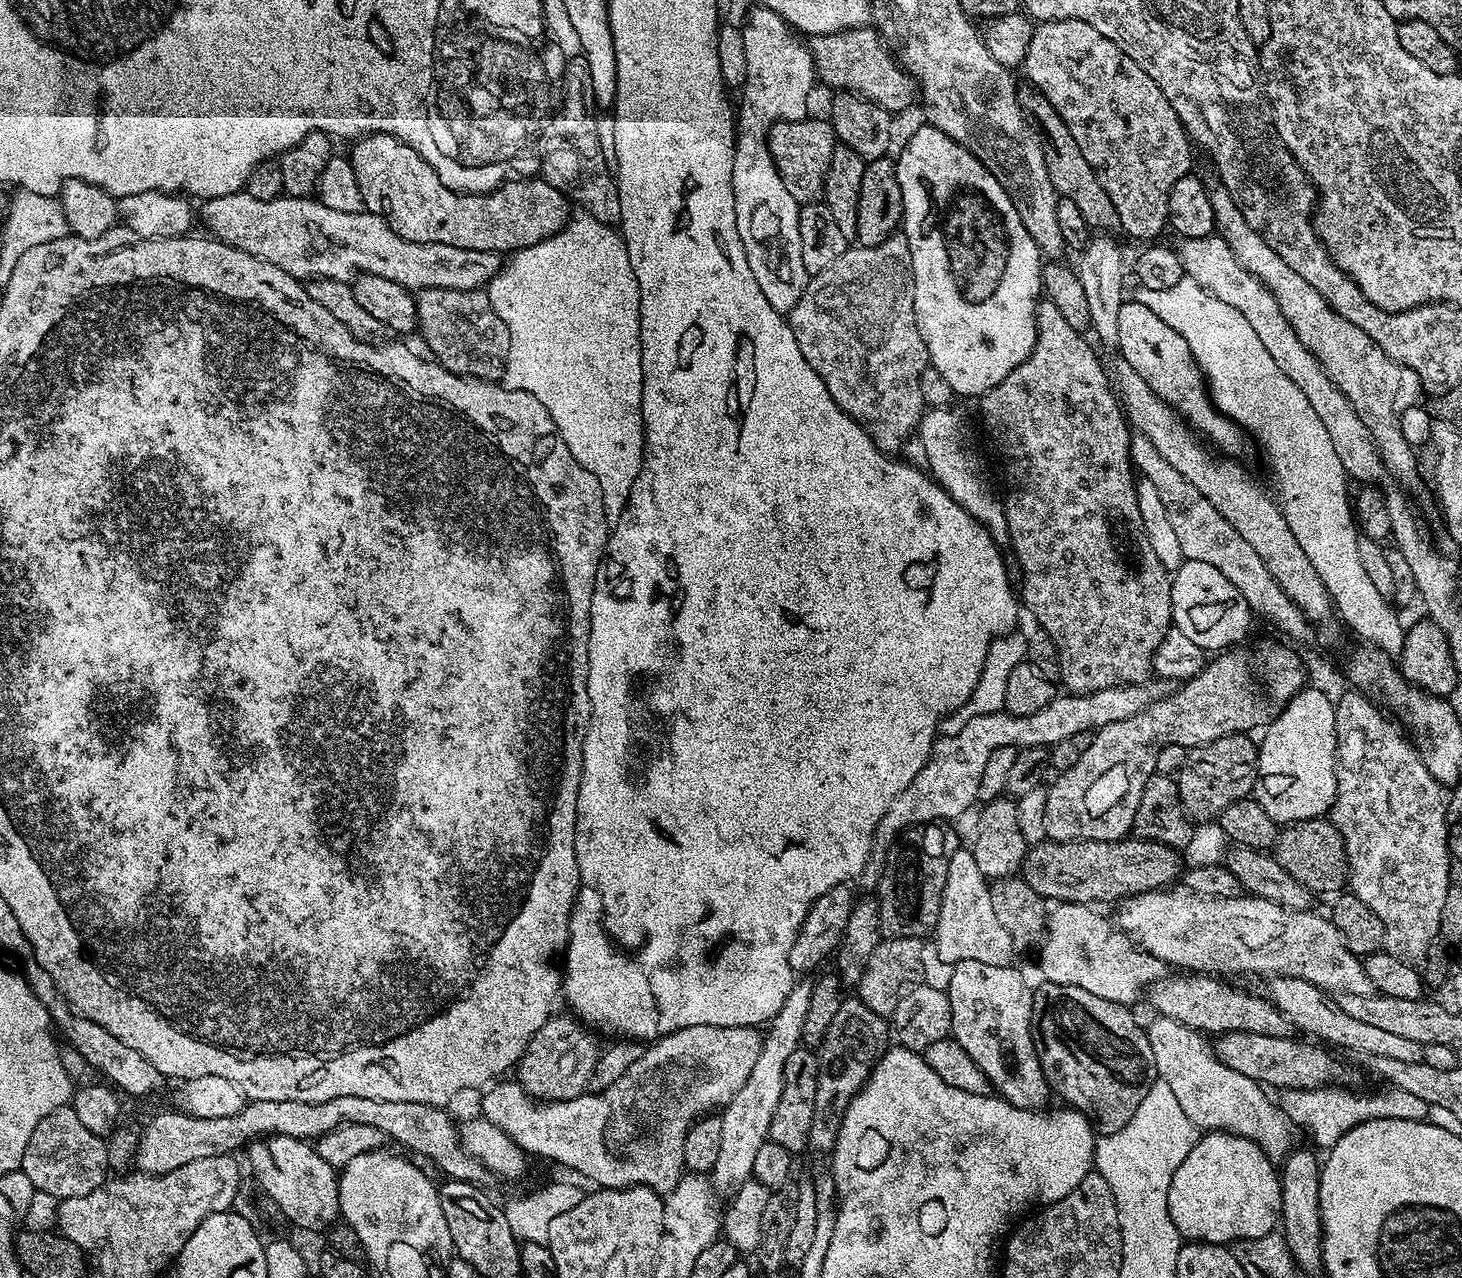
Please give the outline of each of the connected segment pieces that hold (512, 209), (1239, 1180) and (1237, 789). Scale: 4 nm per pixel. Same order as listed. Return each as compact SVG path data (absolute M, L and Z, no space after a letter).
M373 132L353 144L350 159L358 190L362 190L364 211L383 218L394 234L410 242L511 254L558 234L568 225L568 197L542 178L513 178L486 194L455 192L438 178L418 148L411 148L397 136Z
M1205 1131L1186 1154L1186 1162L1174 1170L1168 1195L1170 1218L1188 1242L1231 1246L1237 1240L1262 1238L1277 1231L1282 1210L1282 1186L1277 1165L1250 1138L1232 1132Z
M1248 734L1218 736L1216 739L1188 748L1186 762L1178 777L1180 801L1193 821L1215 821L1226 806L1249 799L1256 787L1256 753L1258 744Z

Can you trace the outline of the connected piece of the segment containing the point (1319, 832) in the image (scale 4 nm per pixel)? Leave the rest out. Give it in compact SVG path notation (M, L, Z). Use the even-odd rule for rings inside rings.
M1331 819L1300 820L1287 825L1277 835L1274 855L1283 868L1290 870L1290 874L1294 874L1294 878L1298 878L1298 882L1302 882L1314 894L1336 894L1343 889L1340 888L1343 884L1345 887L1349 883L1346 846L1342 834L1332 825Z

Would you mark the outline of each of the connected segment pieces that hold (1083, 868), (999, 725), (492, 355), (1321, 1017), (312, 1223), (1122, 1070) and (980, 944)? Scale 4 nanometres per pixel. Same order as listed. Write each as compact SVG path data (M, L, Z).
M1125 838L1122 840L1071 840L1070 842L1058 842L1045 839L1043 842L1031 845L1024 853L1022 865L1022 879L1039 896L1043 896L1048 902L1063 902L1065 904L1087 904L1089 906L1101 906L1119 901L1121 898L1138 896L1142 892L1163 889L1171 885L1172 879L1179 877L1181 853L1169 844L1159 844L1153 840L1141 840L1139 838Z
M1159 678L1149 679L1142 684L1123 684L1114 686L1106 690L1094 690L1090 694L1057 694L1054 699L1038 714L1026 714L1025 716L1015 716L1003 710L994 714L982 714L978 718L970 718L962 730L953 736L940 736L932 745L932 754L929 756L926 766L922 766L920 773L890 802L886 814L878 822L874 843L872 845L872 854L868 865L865 866L858 877L858 884L864 887L864 890L872 890L880 883L880 875L884 872L886 863L886 853L892 847L893 840L900 835L906 828L911 828L913 824L931 824L933 822L952 822L955 816L960 816L967 810L971 804L977 803L978 782L982 779L982 770L986 767L986 758L994 754L1002 746L1014 746L1017 750L1022 748L1048 748L1062 742L1063 739L1073 738L1074 734L1095 734L1100 729L1110 726L1110 722L1122 722L1126 718L1134 718L1144 708L1149 708L1155 700L1162 700L1173 691L1174 684L1171 680L1161 680Z
M421 288L415 293L418 336L424 339L437 364L459 376L499 381L510 354L510 330L498 318L484 288L450 290Z
M1272 976L1269 981L1267 995L1275 1004L1276 1009L1284 1013L1295 1027L1297 1024L1298 1027L1309 1032L1309 1034L1306 1033L1309 1037L1328 1046L1337 1044L1340 1048L1360 1052L1361 1057L1395 1058L1401 1062L1418 1062L1425 1059L1425 1049L1421 1044L1410 1038L1402 1038L1399 1034L1393 1034L1391 1030L1370 1026L1369 1023L1353 1018L1351 1014L1346 1014L1346 1010L1342 1010L1339 999L1325 989L1293 976Z
M265 1136L247 1145L248 1164L267 1199L280 1208L283 1219L300 1228L327 1229L341 1219L337 1169L316 1153L309 1141Z
M1040 982L1032 994L1032 1035L1044 1076L1055 1095L1057 1092L1065 1105L1081 1112L1100 1136L1109 1136L1123 1128L1158 1080L1147 1031L1132 1011L1129 1005L1098 998L1098 994L1090 994L1090 990L1082 990L1082 986Z
M964 846L957 848L946 870L946 886L942 890L934 943L938 948L939 958L951 962L969 960L986 962L990 966L1009 966L1013 963L1012 939L1010 934L1006 934L1002 922L998 922L994 915L994 905L990 902L989 881L978 870L974 854Z

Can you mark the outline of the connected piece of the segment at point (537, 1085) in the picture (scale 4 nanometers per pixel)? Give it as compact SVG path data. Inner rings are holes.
M553 1015L530 1038L514 1069L515 1079L532 1099L541 1102L572 1100L583 1095L600 1053L595 1038L574 1016Z

